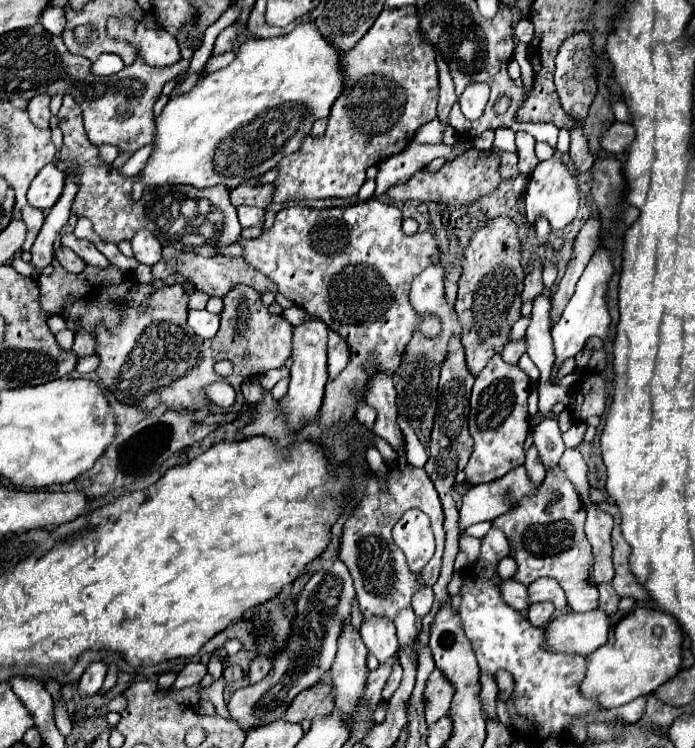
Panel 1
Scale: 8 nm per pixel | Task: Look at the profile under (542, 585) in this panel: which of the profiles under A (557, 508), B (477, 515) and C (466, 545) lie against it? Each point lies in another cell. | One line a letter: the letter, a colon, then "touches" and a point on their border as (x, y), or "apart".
A: touches (558, 585)
B: apart
C: apart

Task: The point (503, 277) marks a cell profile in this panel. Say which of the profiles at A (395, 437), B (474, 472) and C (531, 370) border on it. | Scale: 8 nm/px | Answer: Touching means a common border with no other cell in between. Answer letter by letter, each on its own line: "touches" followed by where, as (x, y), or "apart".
A: apart
B: touches (487, 363)
C: apart

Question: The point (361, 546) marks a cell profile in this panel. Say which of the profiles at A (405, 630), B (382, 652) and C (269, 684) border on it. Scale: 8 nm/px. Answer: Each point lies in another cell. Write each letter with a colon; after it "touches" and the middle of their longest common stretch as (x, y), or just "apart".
A: touches (399, 611)
B: touches (379, 615)
C: touches (350, 575)

